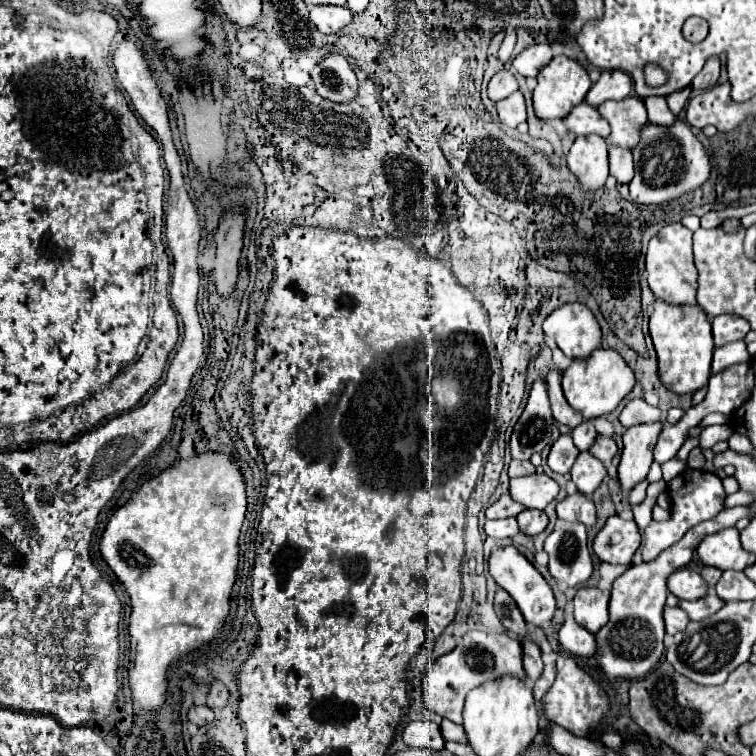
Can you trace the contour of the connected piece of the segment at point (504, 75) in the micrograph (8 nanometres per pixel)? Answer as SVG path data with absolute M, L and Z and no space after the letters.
M503 68L503 70L499 70L499 72L489 80L487 94L489 94L489 98L491 98L493 102L497 102L497 100L513 94L517 88L519 88L519 86L517 86L515 76L513 76L507 68Z

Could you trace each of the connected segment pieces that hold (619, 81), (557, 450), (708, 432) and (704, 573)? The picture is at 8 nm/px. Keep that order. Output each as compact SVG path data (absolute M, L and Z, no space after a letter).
M601 72L599 80L591 86L591 90L587 92L585 100L591 106L599 106L605 100L623 100L625 96L629 96L633 88L631 76L625 72Z
M561 434L553 446L551 446L551 452L549 452L549 468L557 474L569 474L575 458L579 456L579 450L577 446L573 444L571 436L569 434Z
M723 424L723 426L707 426L707 428L703 430L703 434L701 434L703 448L711 448L715 442L727 440L731 434L733 434L733 430L731 430L727 424Z
M705 566L703 570L701 570L701 578L707 582L707 586L713 590L715 588L715 584L717 584L717 580L721 578L721 572L717 570L717 568L711 568L711 566Z

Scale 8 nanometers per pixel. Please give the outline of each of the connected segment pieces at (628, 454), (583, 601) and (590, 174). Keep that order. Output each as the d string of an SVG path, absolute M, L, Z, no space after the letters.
M663 422L657 424L637 424L627 428L623 434L623 454L619 464L619 480L623 490L631 490L641 482L653 462L653 448L663 430Z
M579 588L575 594L575 622L589 630L599 632L609 622L609 592L599 588Z
M579 136L569 154L567 164L579 178L583 190L599 190L605 186L609 176L607 142L601 136Z

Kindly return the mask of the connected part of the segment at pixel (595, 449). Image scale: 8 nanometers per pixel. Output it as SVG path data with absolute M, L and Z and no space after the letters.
M599 436L597 442L591 446L589 450L595 458L599 458L601 462L609 462L613 460L613 456L617 454L617 444L613 438L605 438L605 436Z

